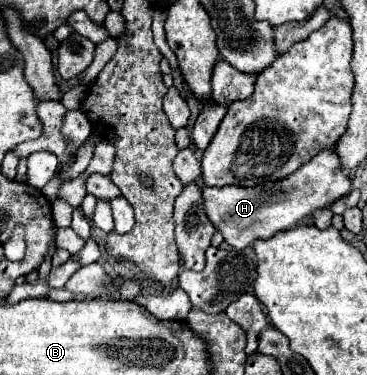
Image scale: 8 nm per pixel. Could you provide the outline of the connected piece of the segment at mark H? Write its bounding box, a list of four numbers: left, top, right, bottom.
[203,150,351,250]

